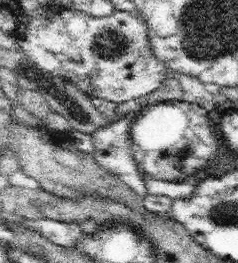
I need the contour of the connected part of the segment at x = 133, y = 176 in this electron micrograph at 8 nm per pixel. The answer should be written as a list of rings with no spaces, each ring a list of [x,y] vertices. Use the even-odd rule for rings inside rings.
[[[131,111],[123,118],[110,122],[105,127],[99,128],[97,131],[92,133],[94,146],[92,153],[94,154],[94,159],[97,161],[99,166],[103,167],[107,172],[110,172],[110,174],[116,174],[117,178],[125,182],[125,184],[128,184],[135,194],[144,198],[144,196],[148,194],[147,185],[143,181],[142,174],[137,168],[131,148],[132,140],[130,128],[132,120],[135,120],[137,115],[139,115],[138,112]]]

